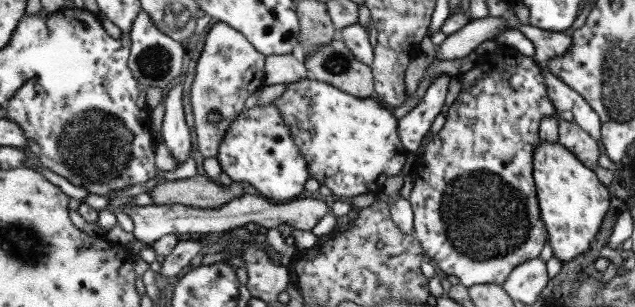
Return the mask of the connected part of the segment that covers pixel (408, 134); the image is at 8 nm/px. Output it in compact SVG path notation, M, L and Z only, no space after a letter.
M450 75L434 77L422 99L404 116L397 120L398 141L408 151L416 151L422 138L430 130L432 120L444 106L444 95Z

